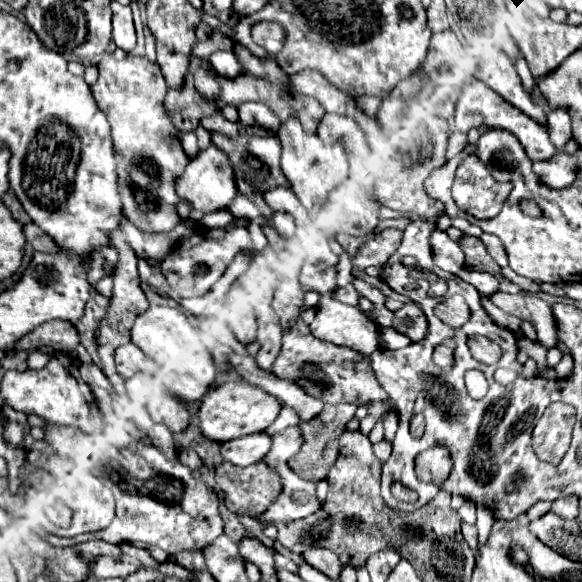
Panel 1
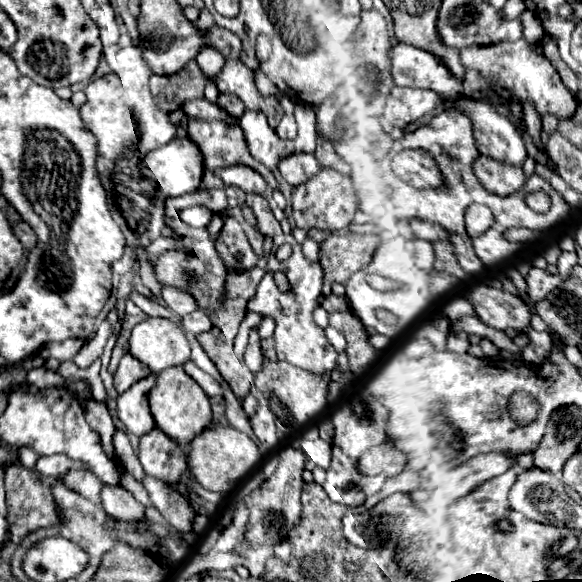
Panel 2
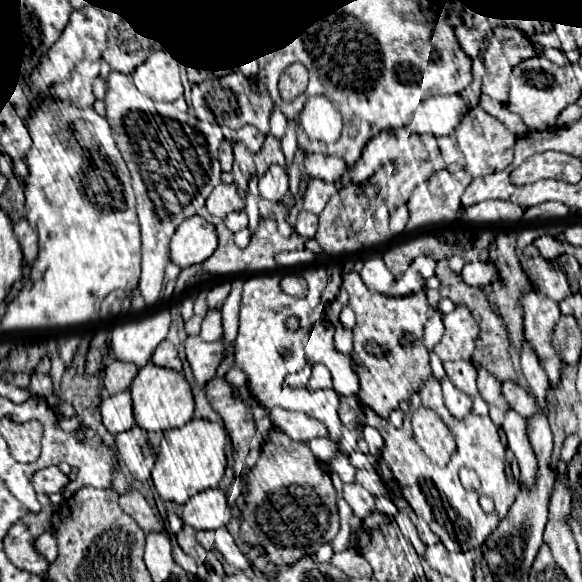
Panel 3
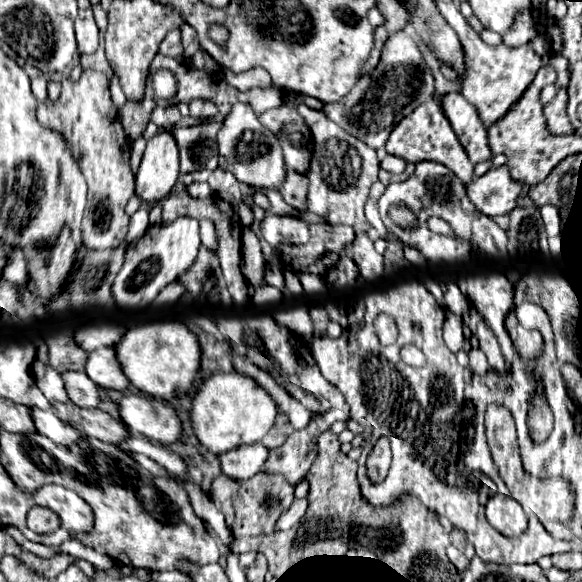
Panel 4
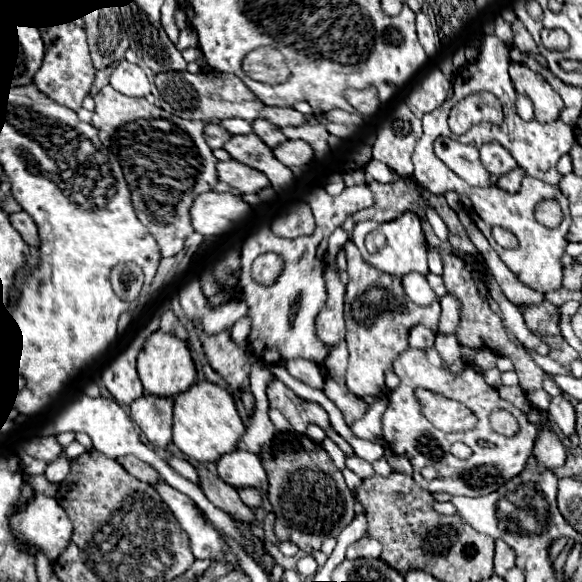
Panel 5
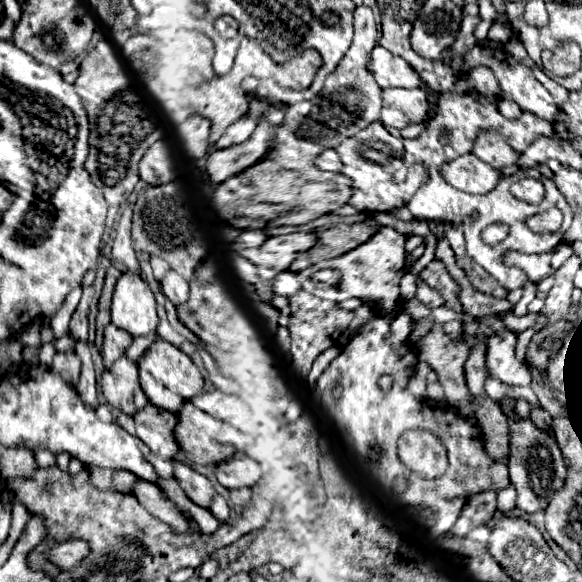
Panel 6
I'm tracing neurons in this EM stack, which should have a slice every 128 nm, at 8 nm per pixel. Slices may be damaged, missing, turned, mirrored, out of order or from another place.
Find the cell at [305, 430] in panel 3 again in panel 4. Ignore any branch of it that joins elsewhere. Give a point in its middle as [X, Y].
[292, 369]

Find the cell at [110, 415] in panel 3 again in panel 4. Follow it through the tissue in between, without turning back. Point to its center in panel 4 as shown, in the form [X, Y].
[103, 367]

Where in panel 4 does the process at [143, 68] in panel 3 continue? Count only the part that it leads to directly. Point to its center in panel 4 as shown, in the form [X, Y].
[87, 31]

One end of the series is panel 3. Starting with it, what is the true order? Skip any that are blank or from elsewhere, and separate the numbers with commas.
3, 5, 6, 2, 1, 4

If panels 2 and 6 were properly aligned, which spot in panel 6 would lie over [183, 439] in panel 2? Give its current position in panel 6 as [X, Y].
[179, 409]

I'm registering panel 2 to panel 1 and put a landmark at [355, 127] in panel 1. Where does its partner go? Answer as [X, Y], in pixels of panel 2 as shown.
[314, 122]

